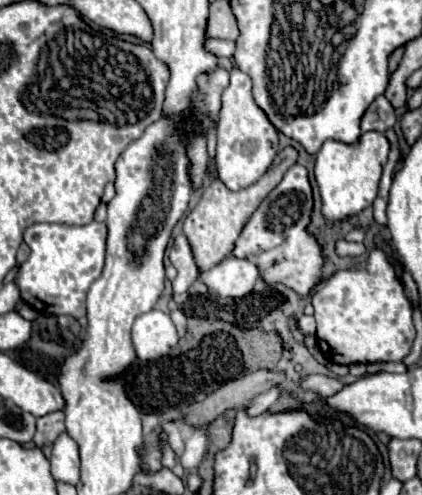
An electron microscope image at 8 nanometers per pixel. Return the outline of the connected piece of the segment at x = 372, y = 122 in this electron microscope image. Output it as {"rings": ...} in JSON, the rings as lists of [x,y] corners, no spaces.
{"rings":[[[378,96],[362,118],[362,132],[386,132],[394,124],[396,124],[396,114],[392,104],[384,96]]]}

